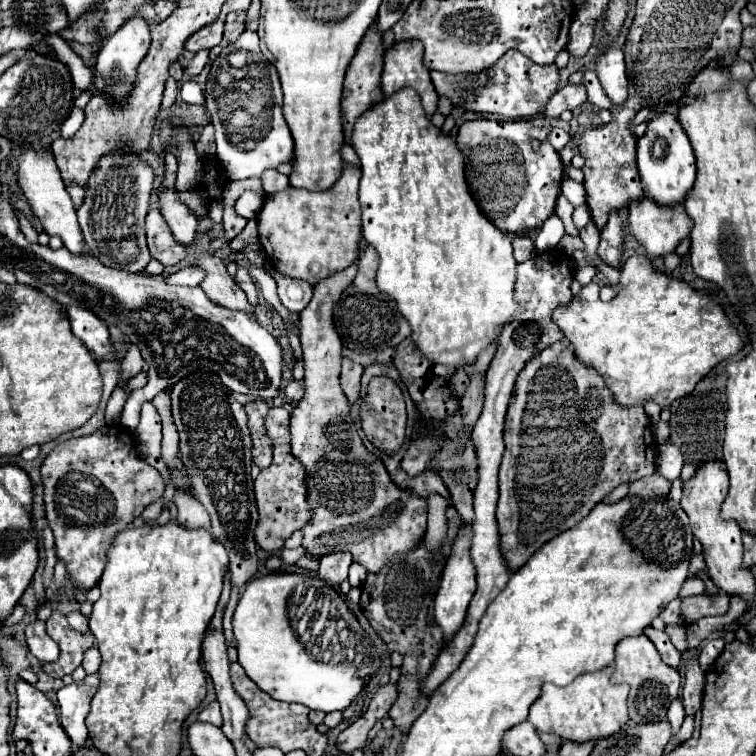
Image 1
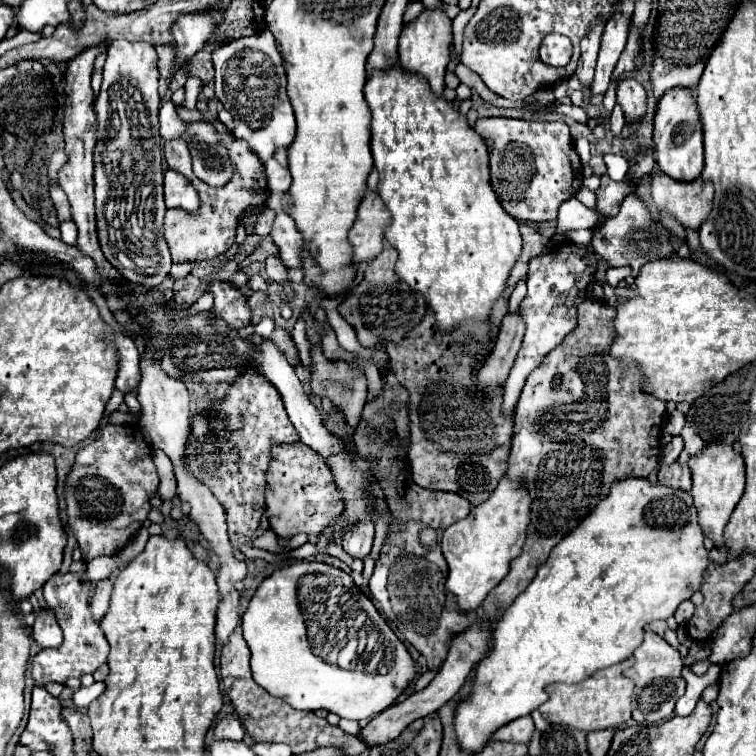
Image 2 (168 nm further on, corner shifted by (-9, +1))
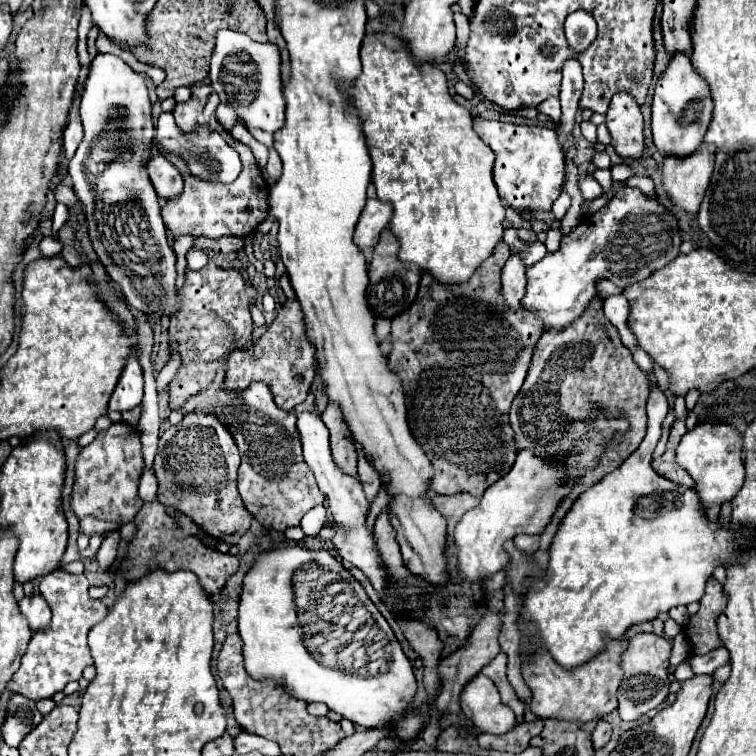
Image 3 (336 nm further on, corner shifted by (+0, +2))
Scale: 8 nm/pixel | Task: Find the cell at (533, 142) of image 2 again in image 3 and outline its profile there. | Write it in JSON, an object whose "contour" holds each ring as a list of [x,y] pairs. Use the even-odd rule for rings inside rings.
{"contour":[[[474,118],[474,132],[494,150],[494,182],[500,198],[522,212],[548,212],[552,202],[562,194],[564,184],[564,152],[558,144],[558,136],[550,126],[524,126],[504,124],[496,120]]]}

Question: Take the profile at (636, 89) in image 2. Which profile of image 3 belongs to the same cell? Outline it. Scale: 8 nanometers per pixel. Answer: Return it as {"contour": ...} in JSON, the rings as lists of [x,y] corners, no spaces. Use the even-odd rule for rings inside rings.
{"contour":[[[628,92],[612,96],[606,112],[606,126],[612,136],[612,146],[622,158],[640,158],[644,150],[644,120],[638,102]]]}

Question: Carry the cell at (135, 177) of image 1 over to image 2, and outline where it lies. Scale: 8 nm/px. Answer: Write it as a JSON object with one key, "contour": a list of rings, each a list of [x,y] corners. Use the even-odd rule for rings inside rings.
{"contour":[[[113,41],[107,49],[103,67],[103,85],[95,99],[95,207],[99,245],[107,261],[131,283],[143,285],[147,291],[157,289],[171,269],[171,253],[163,237],[163,141],[159,137],[159,71],[153,45]]]}

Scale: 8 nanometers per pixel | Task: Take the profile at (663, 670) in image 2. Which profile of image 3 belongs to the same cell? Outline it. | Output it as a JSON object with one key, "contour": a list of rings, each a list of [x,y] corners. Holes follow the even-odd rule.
{"contour":[[[636,634],[628,640],[628,650],[622,656],[622,670],[624,678],[618,690],[618,712],[622,720],[640,720],[650,710],[658,708],[662,700],[668,696],[670,690],[670,676],[668,676],[668,658],[670,658],[672,644],[664,636],[656,634]]]}

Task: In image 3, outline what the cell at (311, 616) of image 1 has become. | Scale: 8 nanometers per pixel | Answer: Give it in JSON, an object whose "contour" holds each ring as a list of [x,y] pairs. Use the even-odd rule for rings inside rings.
{"contour":[[[292,544],[288,548],[262,552],[242,584],[238,632],[244,642],[242,644],[244,668],[254,680],[272,680],[278,686],[282,686],[290,696],[304,702],[322,702],[332,712],[364,728],[380,728],[382,724],[392,722],[394,724],[392,736],[402,740],[414,740],[418,736],[422,718],[406,714],[408,704],[412,702],[412,696],[416,692],[412,664],[402,652],[402,646],[398,644],[384,616],[380,622],[380,612],[370,602],[368,594],[366,604],[362,604],[362,600],[358,600],[358,592],[354,592],[352,574],[326,550],[310,550]],[[318,622],[326,622],[326,642],[306,642],[308,638],[318,634]]]}

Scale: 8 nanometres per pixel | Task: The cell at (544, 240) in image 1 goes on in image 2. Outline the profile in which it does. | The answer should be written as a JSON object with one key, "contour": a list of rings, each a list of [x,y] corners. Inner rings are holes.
{"contour":[[[571,197],[559,207],[557,235],[565,235],[567,231],[573,231],[573,229],[593,229],[597,223],[597,217],[599,213],[595,209],[589,209],[581,201]]]}

